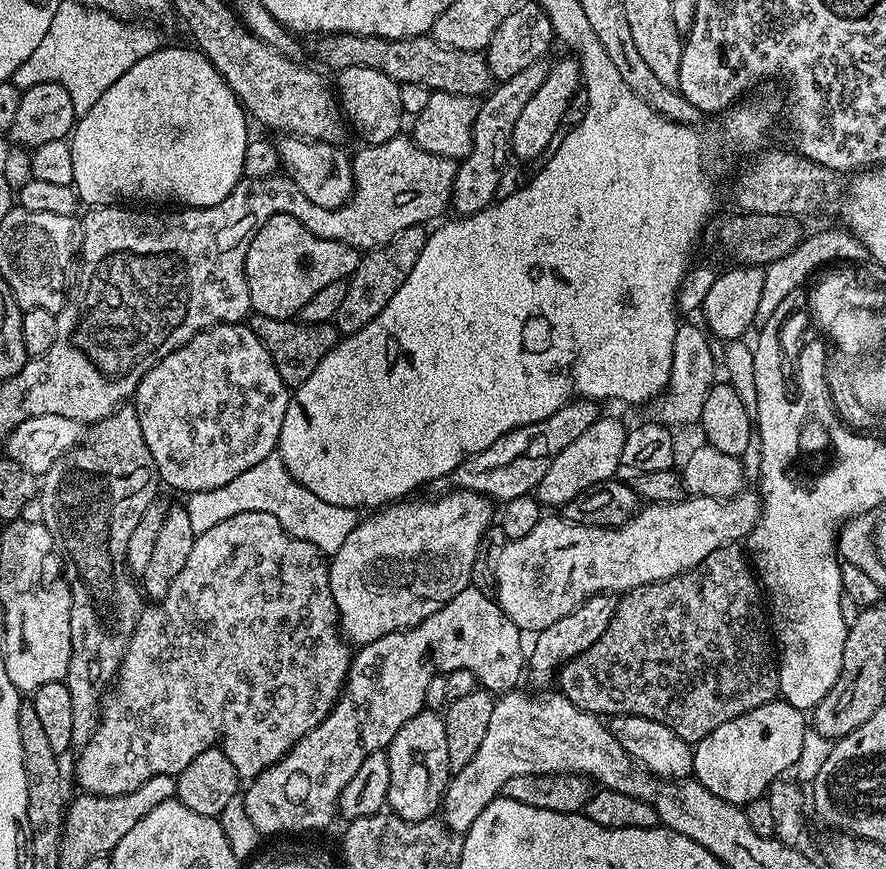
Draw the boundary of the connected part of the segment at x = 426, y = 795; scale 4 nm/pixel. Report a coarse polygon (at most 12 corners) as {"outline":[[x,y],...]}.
{"outline":[[439,711],[414,714],[387,749],[387,807],[441,811],[450,769]]}

